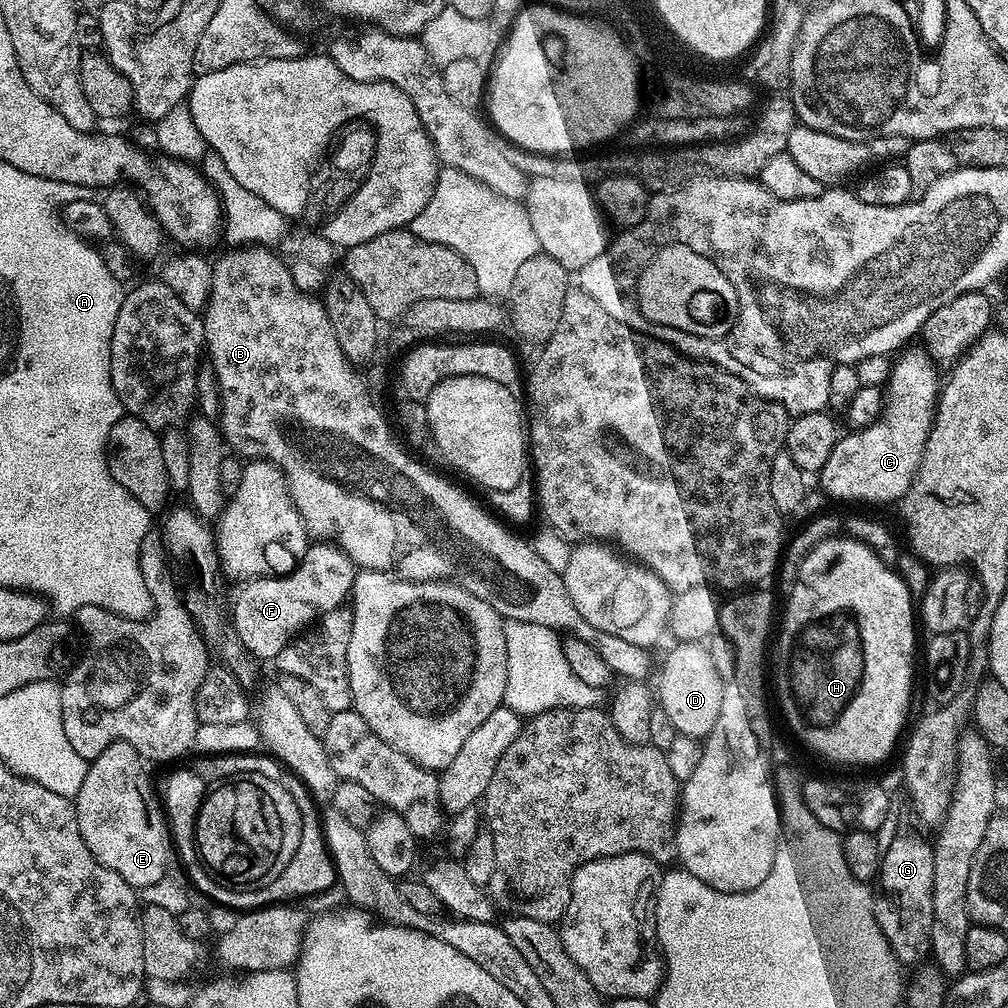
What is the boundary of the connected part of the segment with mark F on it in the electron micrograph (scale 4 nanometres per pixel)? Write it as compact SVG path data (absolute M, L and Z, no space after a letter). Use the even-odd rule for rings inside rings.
M331 542L309 543L306 554L297 564L293 572L284 576L265 576L253 578L243 585L244 588L236 596L236 601L230 604L230 619L242 646L257 661L275 661L278 654L286 645L291 644L301 632L312 627L320 617L325 616L332 609L341 607L351 595L355 580L356 567L347 554Z

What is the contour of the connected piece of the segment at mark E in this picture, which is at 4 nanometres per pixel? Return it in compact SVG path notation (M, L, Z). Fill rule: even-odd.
M115 741L91 760L86 782L82 782L82 790L74 797L78 830L82 830L90 854L137 890L158 883L170 869L166 817L157 797L156 800L152 797L143 766L142 757L130 742Z

